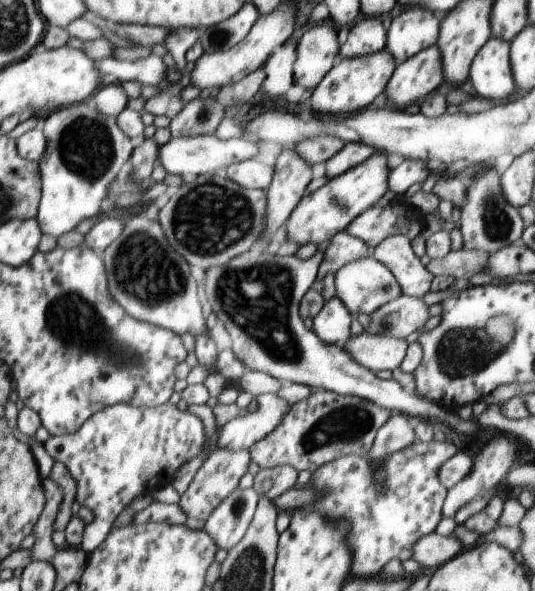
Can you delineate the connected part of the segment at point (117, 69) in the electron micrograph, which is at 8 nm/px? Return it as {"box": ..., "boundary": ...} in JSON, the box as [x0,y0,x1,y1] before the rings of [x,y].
{"box":[96,55,168,86],"boundary":[[[150,55],[135,61],[120,59],[102,59],[96,63],[99,66],[100,75],[112,75],[122,83],[124,81],[136,81],[143,86],[160,85],[168,77],[168,65],[162,57]]]}

